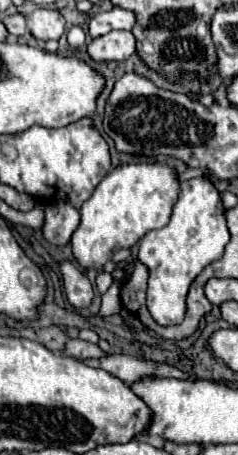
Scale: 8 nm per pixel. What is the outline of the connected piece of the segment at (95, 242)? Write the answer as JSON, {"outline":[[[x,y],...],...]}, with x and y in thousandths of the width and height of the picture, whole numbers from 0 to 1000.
{"outline":[[[559,358],[475,371],[332,459],[340,486],[298,521],[307,565],[340,587],[424,596],[500,547],[559,543],[609,512],[693,499],[744,429],[744,380],[685,358]]]}

